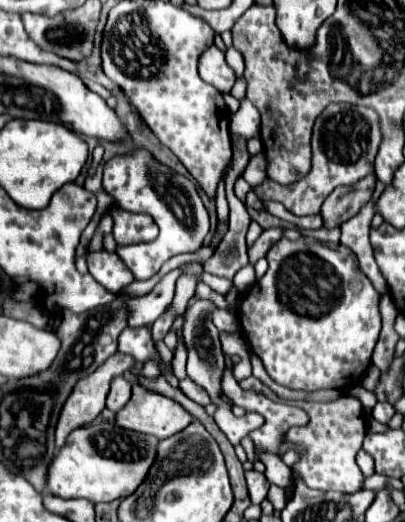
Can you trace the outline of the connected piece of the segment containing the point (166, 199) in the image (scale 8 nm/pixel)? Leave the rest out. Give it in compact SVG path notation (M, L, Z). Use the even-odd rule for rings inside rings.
M133 149L125 155L111 157L103 165L103 189L119 203L121 209L131 213L147 213L159 227L155 241L117 245L117 255L131 269L137 281L151 279L169 257L195 253L203 247L209 233L209 213L203 207L193 181L159 163L147 149Z

